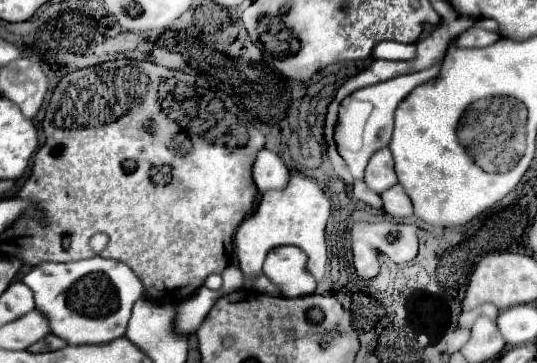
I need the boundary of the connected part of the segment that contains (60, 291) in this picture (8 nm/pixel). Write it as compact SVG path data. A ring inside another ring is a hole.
M103 257L69 263L45 261L35 265L23 281L31 287L35 307L49 321L51 333L69 345L109 343L123 337L133 303L147 297L141 279L125 263Z

